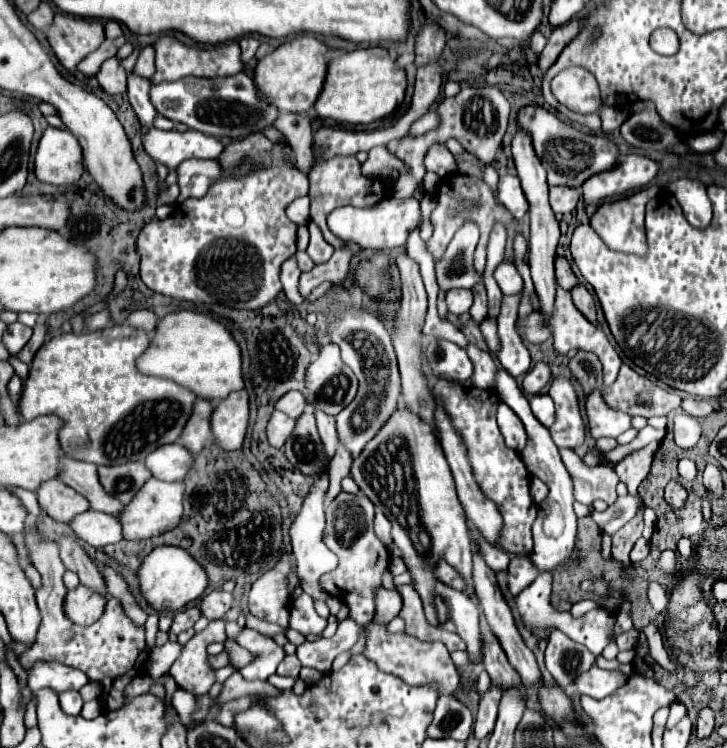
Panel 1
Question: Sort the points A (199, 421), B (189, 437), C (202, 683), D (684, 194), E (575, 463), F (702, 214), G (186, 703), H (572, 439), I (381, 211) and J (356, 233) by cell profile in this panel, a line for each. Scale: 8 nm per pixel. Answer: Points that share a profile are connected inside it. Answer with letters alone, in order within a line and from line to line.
A B
C
D F
E
G
H
I J

